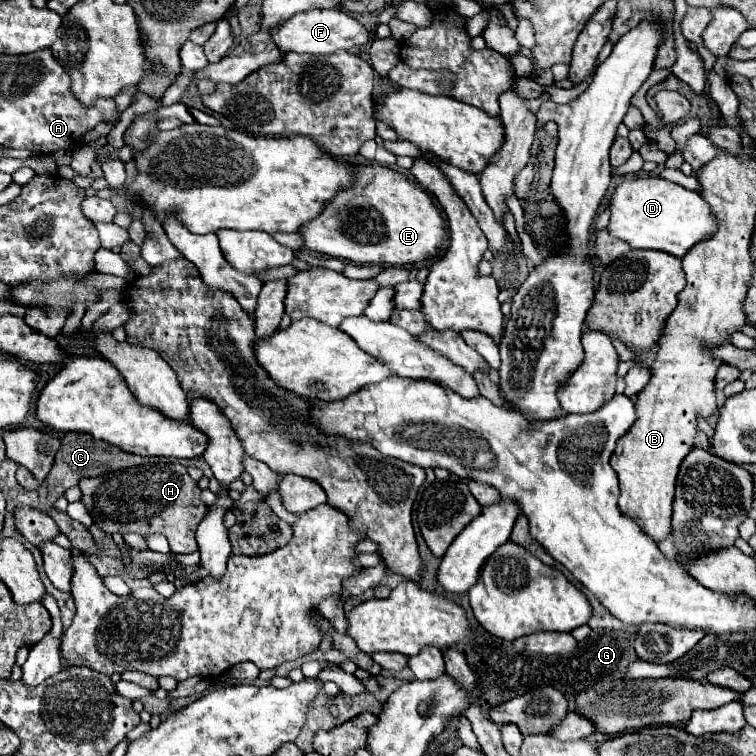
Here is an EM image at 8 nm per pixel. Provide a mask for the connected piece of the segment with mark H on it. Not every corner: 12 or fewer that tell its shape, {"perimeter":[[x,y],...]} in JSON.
{"perimeter":[[180,462],[82,478],[104,532],[198,548],[202,490]]}

